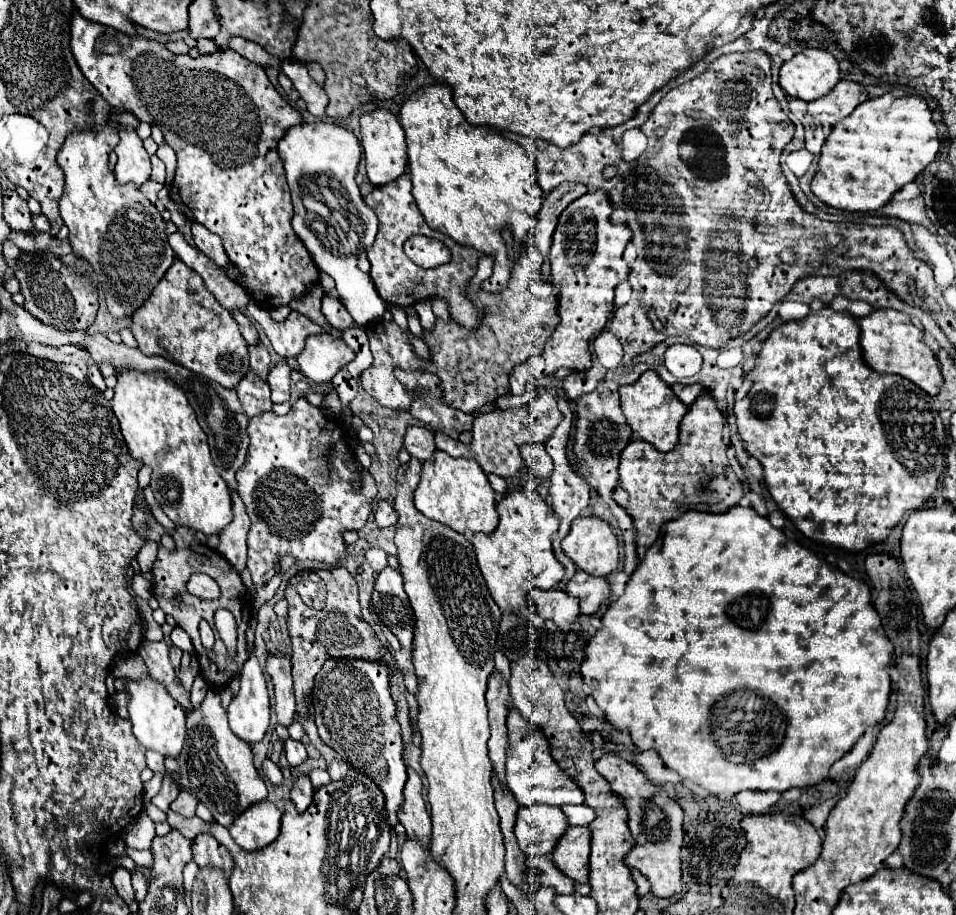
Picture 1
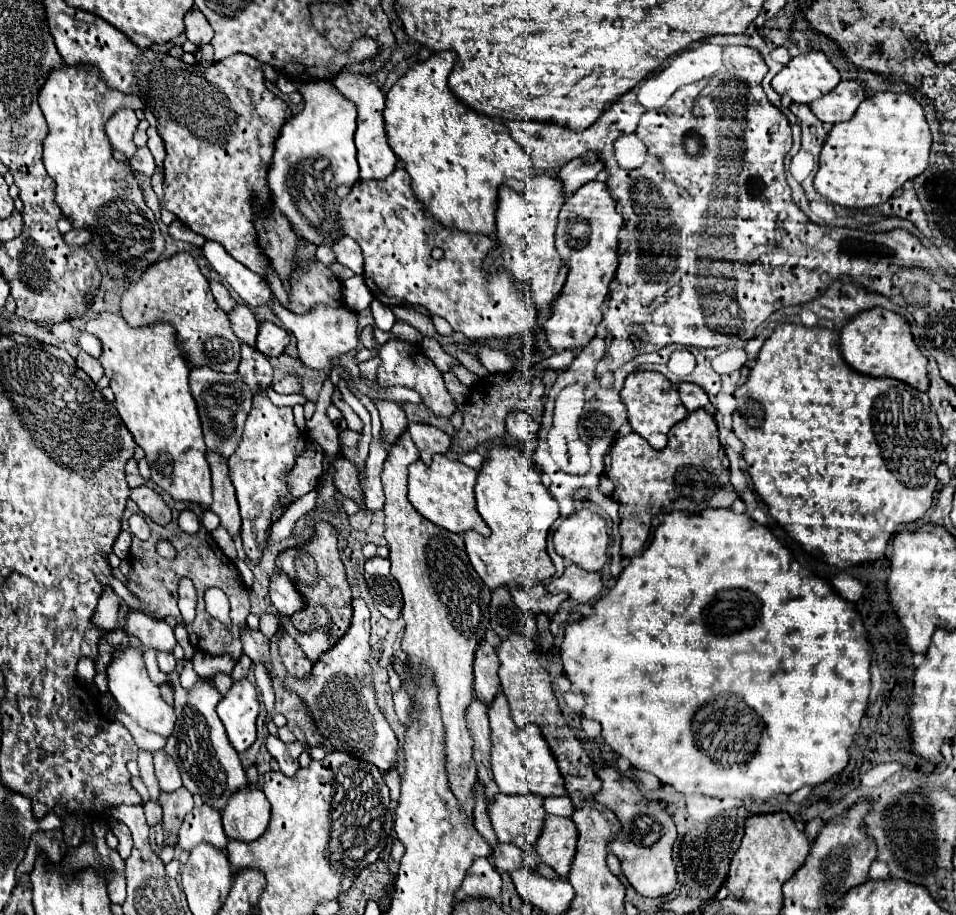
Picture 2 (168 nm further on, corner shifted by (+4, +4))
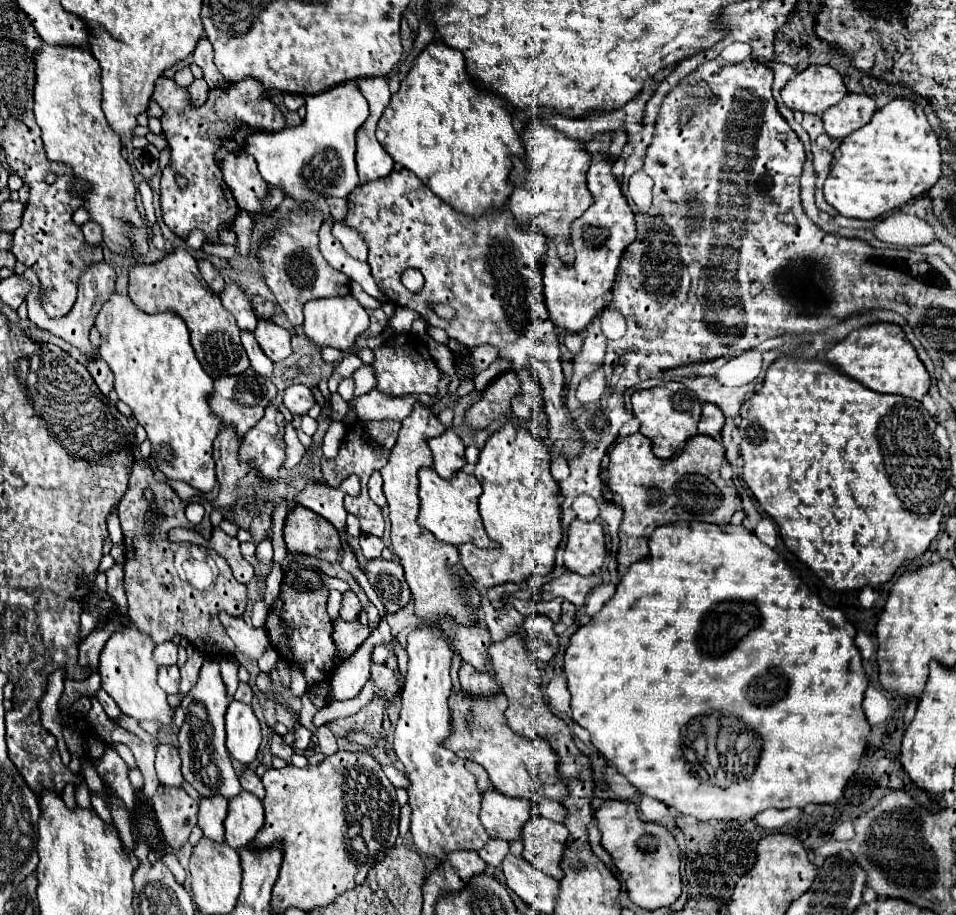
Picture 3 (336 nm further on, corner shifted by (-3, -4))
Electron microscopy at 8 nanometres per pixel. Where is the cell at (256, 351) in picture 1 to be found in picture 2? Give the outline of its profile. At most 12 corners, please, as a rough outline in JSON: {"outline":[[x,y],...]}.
{"outline":[[246,304],[230,312],[234,334],[256,346],[258,320]]}

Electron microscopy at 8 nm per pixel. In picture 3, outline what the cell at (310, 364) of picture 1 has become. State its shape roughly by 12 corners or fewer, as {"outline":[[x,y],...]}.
{"outline":[[349,294],[307,302],[305,336],[347,352],[369,328]]}

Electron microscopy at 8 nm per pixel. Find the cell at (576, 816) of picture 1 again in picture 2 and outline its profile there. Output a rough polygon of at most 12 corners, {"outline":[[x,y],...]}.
{"outline":[[568,796],[544,798],[544,810],[554,816],[572,816]]}

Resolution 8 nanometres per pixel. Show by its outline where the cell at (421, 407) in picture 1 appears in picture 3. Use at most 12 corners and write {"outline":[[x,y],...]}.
{"outline":[[415,334],[375,348],[377,390],[439,394],[441,370]]}

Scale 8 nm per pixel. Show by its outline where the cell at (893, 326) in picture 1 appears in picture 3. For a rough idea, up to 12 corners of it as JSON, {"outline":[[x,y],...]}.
{"outline":[[897,324],[853,330],[827,360],[863,386],[921,400],[931,376]]}

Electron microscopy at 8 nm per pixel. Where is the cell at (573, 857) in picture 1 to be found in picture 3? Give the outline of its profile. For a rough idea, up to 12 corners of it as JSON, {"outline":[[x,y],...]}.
{"outline":[[535,816],[523,828],[523,857],[563,880],[567,826]]}

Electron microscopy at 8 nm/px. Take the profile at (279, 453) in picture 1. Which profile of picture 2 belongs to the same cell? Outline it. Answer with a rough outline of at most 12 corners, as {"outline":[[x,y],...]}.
{"outline":[[258,392],[228,458],[242,542],[258,562],[306,446],[292,408]]}

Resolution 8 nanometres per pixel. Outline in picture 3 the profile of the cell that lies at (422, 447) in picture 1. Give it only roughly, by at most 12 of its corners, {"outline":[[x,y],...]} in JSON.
{"outline":[[451,428],[431,438],[433,470],[451,478],[465,466],[465,446]]}

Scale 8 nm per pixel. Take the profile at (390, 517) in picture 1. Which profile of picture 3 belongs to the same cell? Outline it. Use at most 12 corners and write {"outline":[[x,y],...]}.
{"outline":[[371,474],[369,496],[377,506],[385,508],[381,474]]}

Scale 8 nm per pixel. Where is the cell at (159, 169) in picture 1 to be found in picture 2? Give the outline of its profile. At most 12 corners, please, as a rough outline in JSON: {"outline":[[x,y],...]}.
{"outline":[[148,146],[136,148],[130,166],[152,176],[156,164]]}

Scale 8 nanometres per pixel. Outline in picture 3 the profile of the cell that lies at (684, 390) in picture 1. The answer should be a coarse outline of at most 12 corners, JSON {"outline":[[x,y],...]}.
{"outline":[[703,402],[699,434],[717,438],[723,412],[715,404]]}

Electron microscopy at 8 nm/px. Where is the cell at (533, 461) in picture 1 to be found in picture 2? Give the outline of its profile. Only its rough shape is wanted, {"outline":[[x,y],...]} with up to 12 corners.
{"outline":[[510,410],[506,430],[516,440],[534,440],[538,422],[524,410]]}

